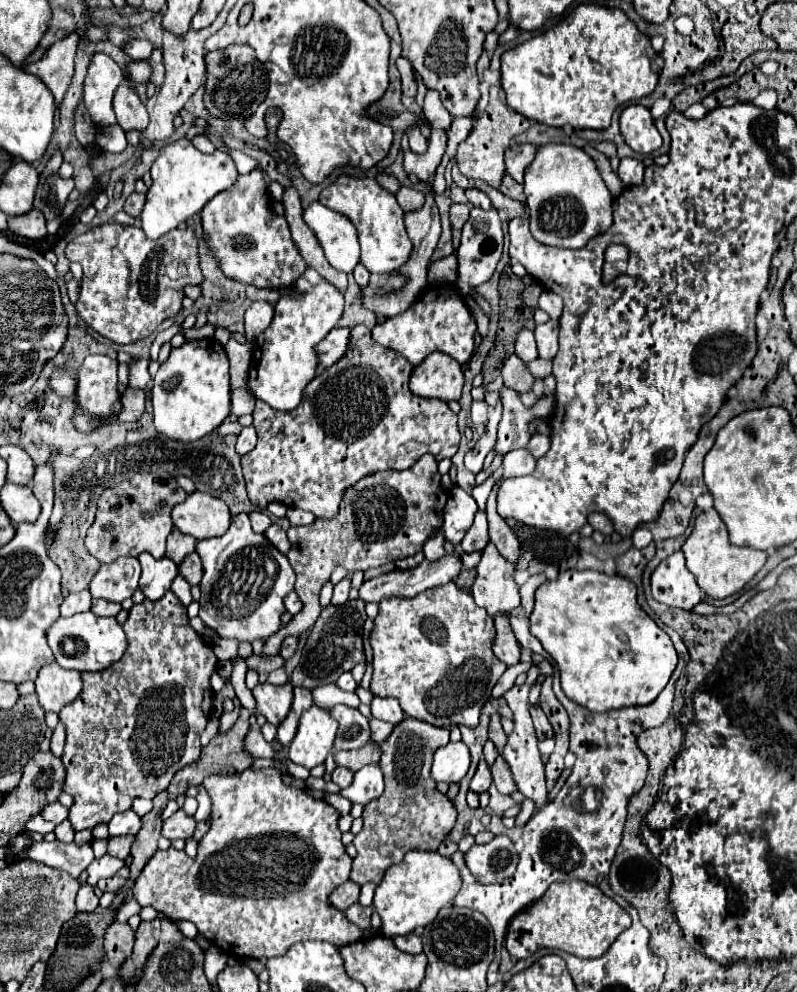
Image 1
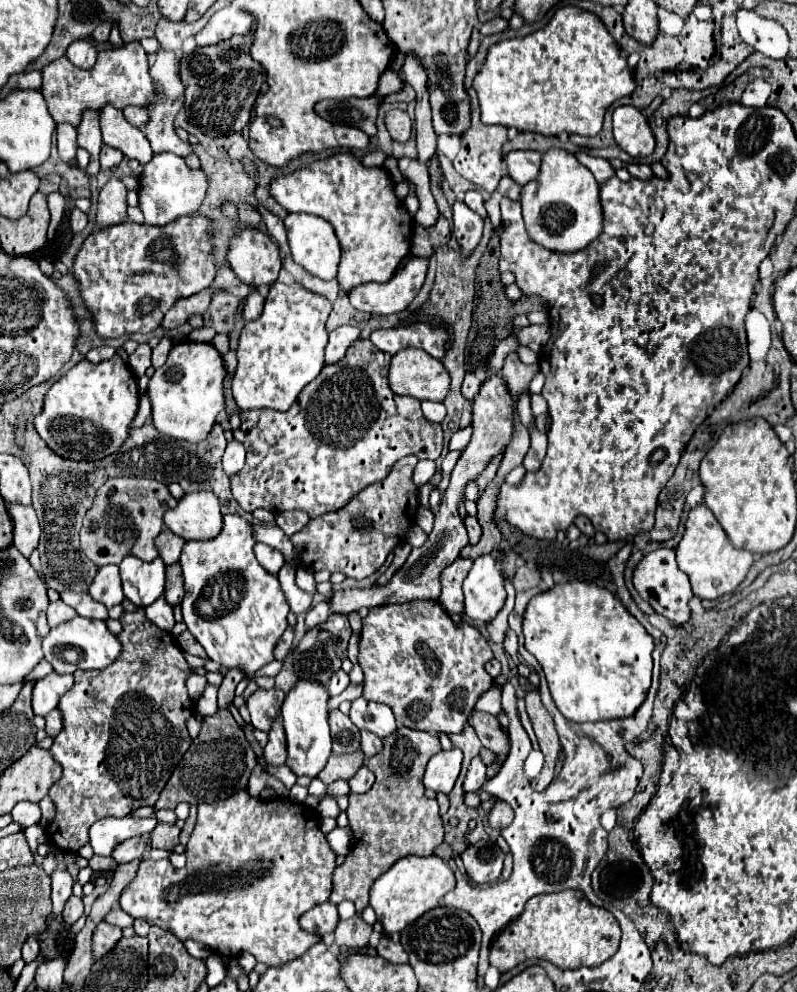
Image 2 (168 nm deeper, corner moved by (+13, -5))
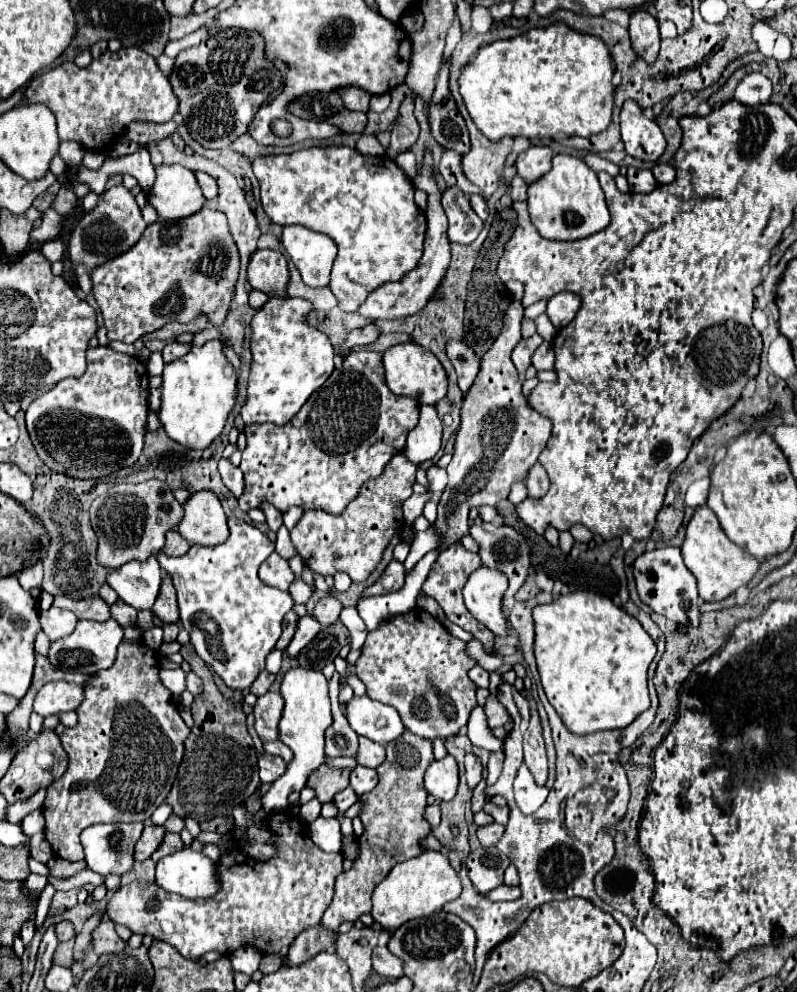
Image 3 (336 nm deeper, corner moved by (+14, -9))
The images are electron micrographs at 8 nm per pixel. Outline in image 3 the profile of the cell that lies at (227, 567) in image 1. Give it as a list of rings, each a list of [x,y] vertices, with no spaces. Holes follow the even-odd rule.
[[[229,518],[231,536],[221,546],[191,546],[191,550],[181,558],[171,558],[165,552],[157,552],[159,566],[171,576],[181,622],[191,636],[191,644],[195,646],[201,660],[221,676],[221,680],[233,690],[249,688],[261,670],[265,670],[265,656],[275,648],[281,636],[281,620],[293,608],[293,598],[289,592],[277,592],[275,588],[265,588],[261,584],[257,570],[261,562],[275,550],[271,540],[257,530],[253,524],[243,522],[239,518]]]

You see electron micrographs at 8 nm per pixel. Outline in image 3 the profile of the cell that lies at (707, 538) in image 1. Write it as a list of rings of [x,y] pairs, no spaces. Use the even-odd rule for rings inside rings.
[[[699,506],[693,514],[693,518],[687,524],[685,542],[681,546],[683,560],[687,568],[697,576],[699,582],[699,596],[705,602],[721,602],[727,596],[731,596],[739,586],[747,586],[755,572],[759,570],[757,558],[753,558],[743,548],[737,548],[723,532],[717,516],[711,508]]]

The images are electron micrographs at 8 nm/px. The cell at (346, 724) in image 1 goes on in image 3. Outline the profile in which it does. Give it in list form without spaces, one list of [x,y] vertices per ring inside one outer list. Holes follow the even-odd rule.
[[[339,674],[329,680],[329,696],[333,706],[333,724],[325,730],[325,756],[355,756],[357,754],[357,734],[349,726],[341,704],[339,704]]]

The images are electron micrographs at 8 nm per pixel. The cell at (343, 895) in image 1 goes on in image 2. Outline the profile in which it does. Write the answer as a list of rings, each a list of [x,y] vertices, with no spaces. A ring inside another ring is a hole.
[[[330,902],[318,904],[316,908],[308,910],[300,920],[302,928],[306,928],[308,932],[316,932],[320,936],[332,932],[336,922],[338,922],[338,906]]]

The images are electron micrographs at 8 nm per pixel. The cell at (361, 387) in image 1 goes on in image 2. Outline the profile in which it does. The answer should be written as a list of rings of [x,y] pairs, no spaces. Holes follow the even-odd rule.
[[[358,338],[356,342],[352,342],[352,346],[348,348],[346,356],[338,364],[324,366],[322,372],[318,374],[318,378],[314,378],[310,384],[306,384],[306,388],[300,392],[296,404],[286,414],[278,414],[278,412],[272,412],[272,410],[240,410],[240,418],[242,418],[242,426],[240,428],[246,434],[246,440],[244,440],[244,446],[246,446],[246,464],[244,464],[244,468],[240,472],[236,472],[234,476],[230,476],[230,484],[232,484],[232,494],[234,494],[236,502],[242,506],[242,510],[254,512],[256,508],[266,508],[266,510],[270,510],[274,514],[280,514],[280,512],[286,512],[286,510],[302,510],[310,518],[318,518],[318,516],[322,516],[326,512],[338,510],[356,492],[360,492],[366,484],[384,480],[390,474],[392,466],[400,458],[414,454],[420,460],[436,460],[440,456],[440,452],[442,452],[442,426],[424,418],[424,414],[420,410],[420,400],[398,396],[398,394],[394,394],[390,390],[390,386],[388,386],[390,360],[392,360],[392,356],[386,354],[386,352],[382,352],[382,350],[378,350],[378,348],[374,348],[374,344],[370,340]]]

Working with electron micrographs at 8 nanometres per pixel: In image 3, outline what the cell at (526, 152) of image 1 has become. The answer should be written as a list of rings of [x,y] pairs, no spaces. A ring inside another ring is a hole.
[[[531,146],[527,152],[519,154],[519,158],[517,158],[517,172],[519,172],[519,176],[525,182],[533,184],[545,172],[549,172],[551,158],[553,158],[551,148],[547,148],[547,146]]]

